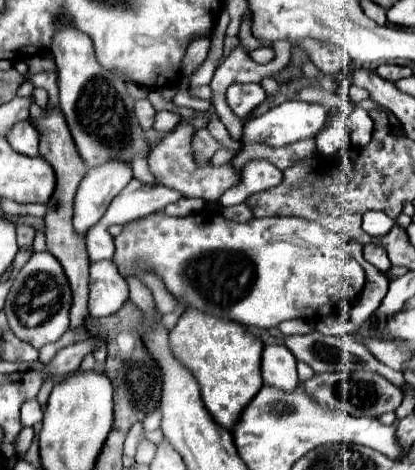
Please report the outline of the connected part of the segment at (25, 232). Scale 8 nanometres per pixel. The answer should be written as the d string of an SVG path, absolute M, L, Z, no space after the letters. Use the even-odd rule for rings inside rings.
M16 225L16 237L18 237L18 247L20 249L26 249L26 251L32 251L32 241L34 241L34 235L36 235L36 229L30 227L30 225Z

